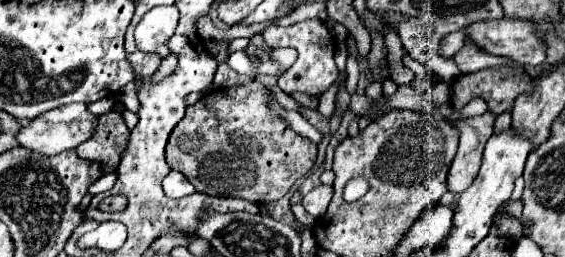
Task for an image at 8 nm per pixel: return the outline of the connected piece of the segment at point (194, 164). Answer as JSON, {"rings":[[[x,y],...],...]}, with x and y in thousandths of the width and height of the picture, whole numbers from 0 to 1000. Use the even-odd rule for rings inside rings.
{"rings":[[[455,311],[419,342],[381,350],[335,412],[324,475],[310,490],[296,553],[299,646],[327,677],[349,747],[437,770],[444,786],[501,770],[512,732],[550,661],[558,615],[561,560],[529,529],[476,420],[476,350]]]}

